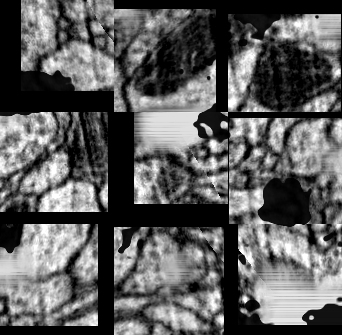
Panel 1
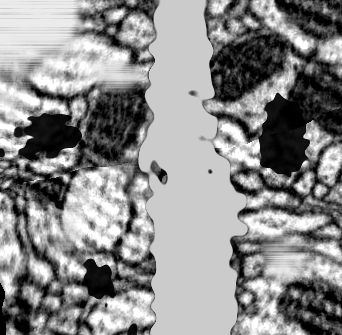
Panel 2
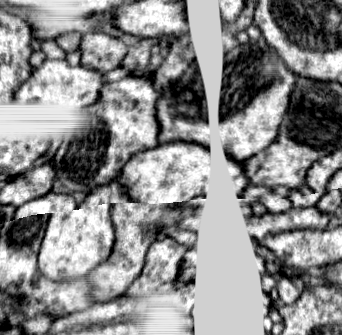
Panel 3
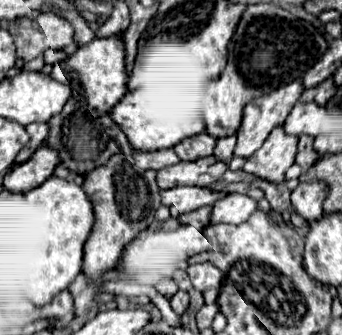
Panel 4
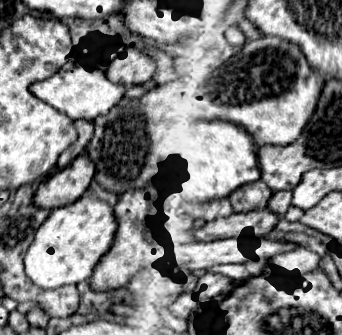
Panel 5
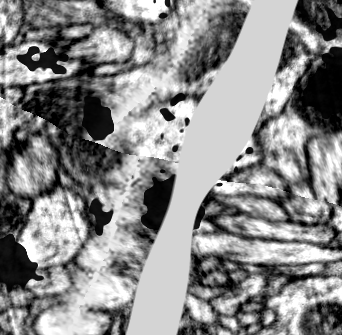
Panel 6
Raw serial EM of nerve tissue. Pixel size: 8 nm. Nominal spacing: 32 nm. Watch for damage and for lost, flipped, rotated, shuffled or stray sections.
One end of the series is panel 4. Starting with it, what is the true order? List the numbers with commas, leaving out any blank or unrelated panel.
4, 5, 6, 2, 1, 3

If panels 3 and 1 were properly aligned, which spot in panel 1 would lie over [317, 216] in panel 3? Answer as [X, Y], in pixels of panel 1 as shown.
[236, 177]

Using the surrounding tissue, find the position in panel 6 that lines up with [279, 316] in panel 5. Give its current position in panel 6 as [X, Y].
[318, 311]

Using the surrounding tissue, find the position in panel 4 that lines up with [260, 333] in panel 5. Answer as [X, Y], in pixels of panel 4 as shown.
[256, 329]

